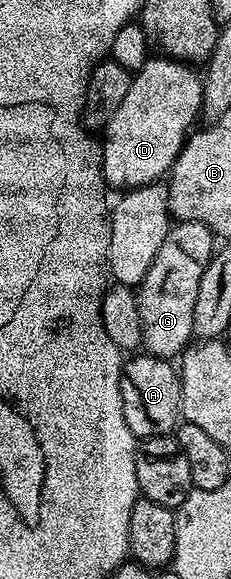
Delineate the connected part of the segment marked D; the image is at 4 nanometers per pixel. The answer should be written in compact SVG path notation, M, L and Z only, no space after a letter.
M148 58L132 75L121 107L106 126L107 137L101 140L103 176L112 189L140 188L162 181L170 173L190 124L200 119L203 111L204 77L191 68L190 63L174 58Z

